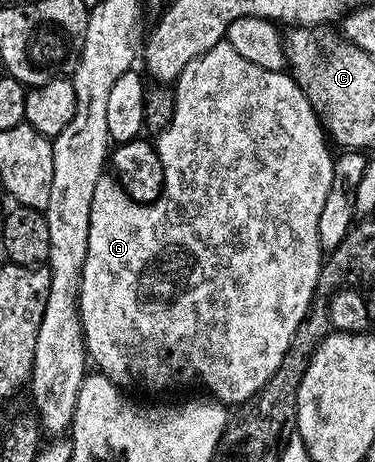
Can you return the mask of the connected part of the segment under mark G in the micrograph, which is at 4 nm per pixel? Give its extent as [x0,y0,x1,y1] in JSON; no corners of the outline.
[77,40,335,404]

